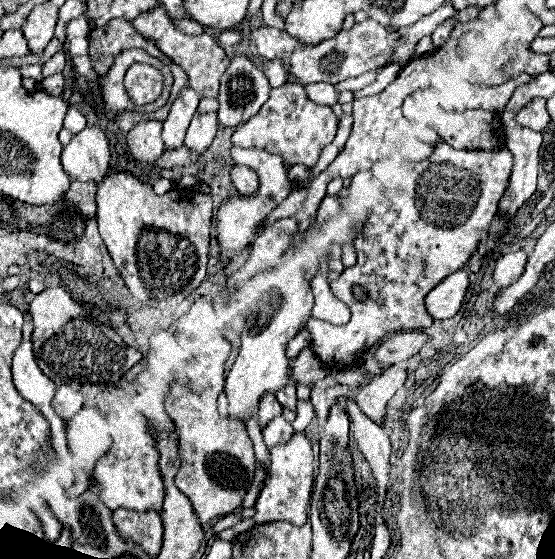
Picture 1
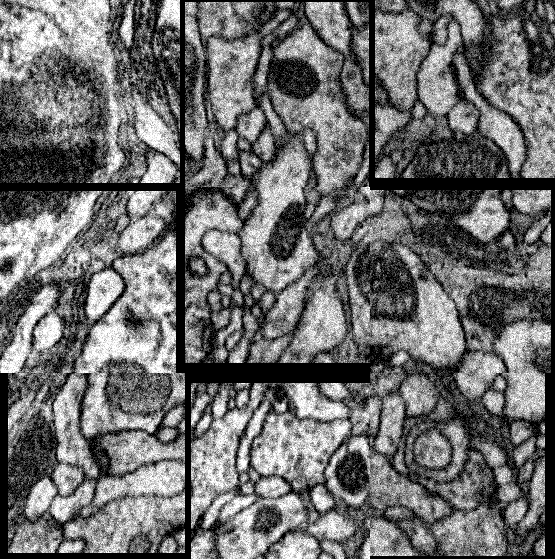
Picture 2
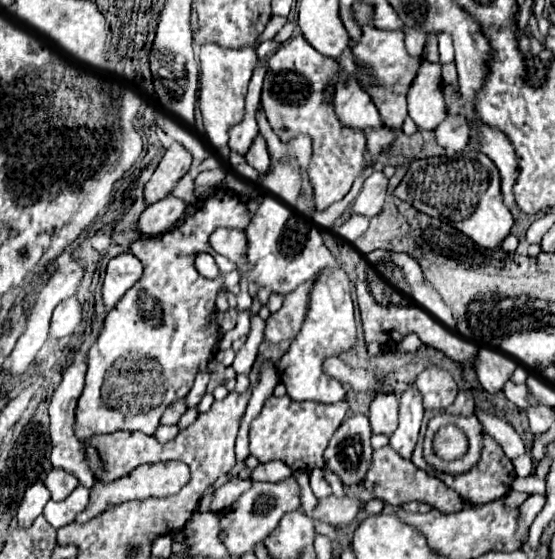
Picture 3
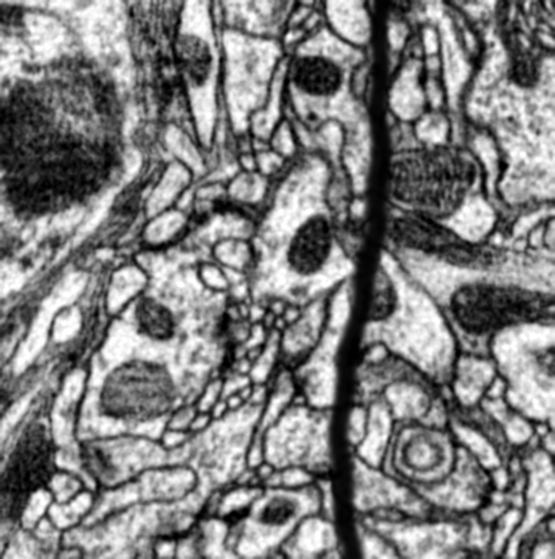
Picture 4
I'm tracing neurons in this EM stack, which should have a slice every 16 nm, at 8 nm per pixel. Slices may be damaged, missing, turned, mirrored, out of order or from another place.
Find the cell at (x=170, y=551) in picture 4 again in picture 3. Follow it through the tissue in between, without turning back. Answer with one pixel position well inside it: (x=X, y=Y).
(x=162, y=547)

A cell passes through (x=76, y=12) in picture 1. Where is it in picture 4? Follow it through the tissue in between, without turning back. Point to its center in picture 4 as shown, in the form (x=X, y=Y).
(x=509, y=520)

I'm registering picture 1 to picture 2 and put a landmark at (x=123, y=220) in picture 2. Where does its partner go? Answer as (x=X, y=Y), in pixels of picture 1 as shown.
(x=413, y=364)

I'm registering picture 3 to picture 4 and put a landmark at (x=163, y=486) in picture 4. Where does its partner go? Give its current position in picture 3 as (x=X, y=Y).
(x=158, y=481)

